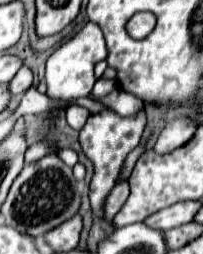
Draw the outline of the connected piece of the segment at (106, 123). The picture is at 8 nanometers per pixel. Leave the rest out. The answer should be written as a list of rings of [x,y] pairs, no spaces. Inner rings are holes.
[[[107,108],[107,110],[101,110],[99,114],[91,114],[87,118],[85,126],[81,128],[79,142],[81,142],[81,148],[83,148],[85,156],[93,162],[93,170],[95,170],[93,178],[91,178],[91,184],[89,184],[89,200],[91,200],[93,212],[97,216],[101,216],[105,196],[115,186],[127,154],[139,144],[143,132],[145,132],[145,124],[147,124],[145,108],[139,110],[135,116],[129,116],[129,118],[121,118],[119,114],[115,114],[113,110]]]

